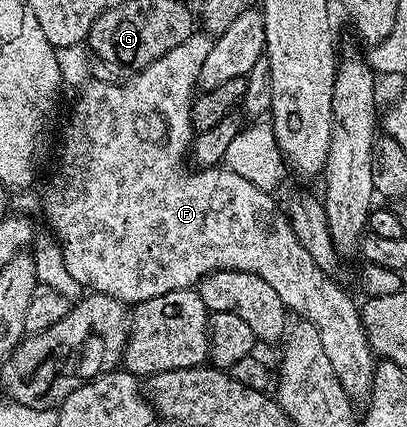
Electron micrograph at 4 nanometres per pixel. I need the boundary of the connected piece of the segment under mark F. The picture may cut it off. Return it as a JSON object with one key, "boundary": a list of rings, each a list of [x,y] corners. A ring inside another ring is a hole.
{"boundary":[[[205,31],[192,33],[189,39],[178,47],[173,47],[172,51],[167,51],[161,59],[157,59],[151,65],[146,65],[138,70],[127,82],[119,81],[96,81],[91,79],[78,90],[79,98],[75,101],[75,106],[71,109],[71,118],[67,121],[67,126],[63,129],[63,154],[59,157],[59,173],[55,173],[47,181],[47,186],[41,193],[41,213],[47,216],[50,230],[62,244],[65,265],[69,269],[70,275],[81,287],[96,293],[104,293],[113,299],[124,303],[138,303],[145,299],[157,299],[157,295],[165,295],[169,291],[178,289],[189,289],[198,286],[204,277],[210,273],[215,273],[218,269],[232,269],[233,271],[249,271],[253,275],[261,275],[277,295],[281,295],[281,303],[292,314],[306,319],[317,327],[317,335],[321,335],[321,343],[325,346],[325,355],[329,358],[329,363],[333,366],[333,371],[337,371],[337,377],[341,379],[341,387],[350,395],[352,402],[363,403],[370,398],[371,384],[377,358],[369,347],[369,339],[365,335],[363,326],[363,315],[360,306],[355,305],[355,301],[338,285],[335,281],[330,281],[328,274],[317,263],[313,263],[313,255],[301,247],[297,240],[297,235],[293,235],[291,220],[287,218],[286,212],[282,208],[275,206],[275,197],[272,194],[261,191],[261,187],[253,187],[249,179],[241,179],[232,169],[226,167],[216,167],[206,170],[205,175],[189,170],[183,166],[183,160],[188,160],[191,143],[193,140],[193,130],[191,127],[191,103],[197,96],[197,88],[201,68],[205,63],[206,56],[212,50],[214,40]]]}

